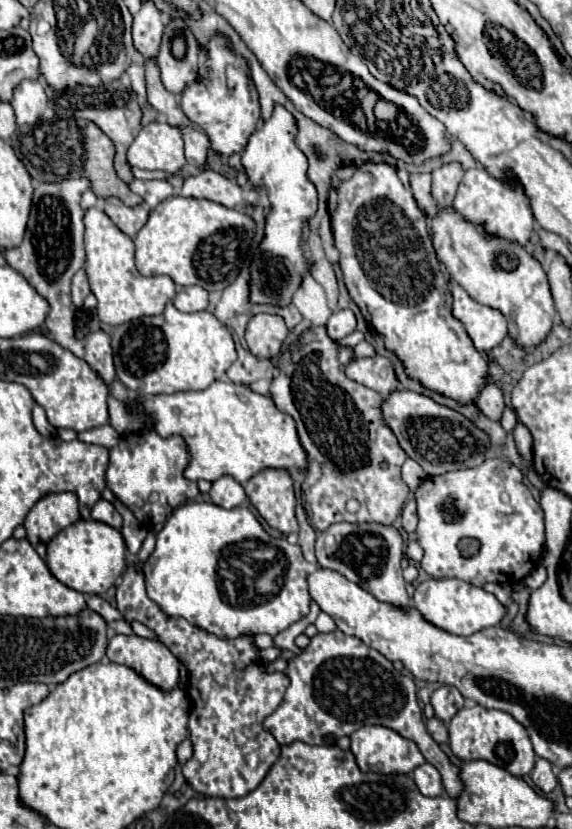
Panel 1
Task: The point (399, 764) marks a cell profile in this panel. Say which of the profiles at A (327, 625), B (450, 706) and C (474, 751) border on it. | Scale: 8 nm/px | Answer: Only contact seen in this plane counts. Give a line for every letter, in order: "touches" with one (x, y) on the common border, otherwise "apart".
A: apart
B: apart
C: apart

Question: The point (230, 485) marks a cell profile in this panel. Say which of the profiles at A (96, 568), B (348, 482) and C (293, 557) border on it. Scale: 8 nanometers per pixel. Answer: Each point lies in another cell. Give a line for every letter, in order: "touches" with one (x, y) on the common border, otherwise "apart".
A: apart
B: apart
C: touches (223, 506)

